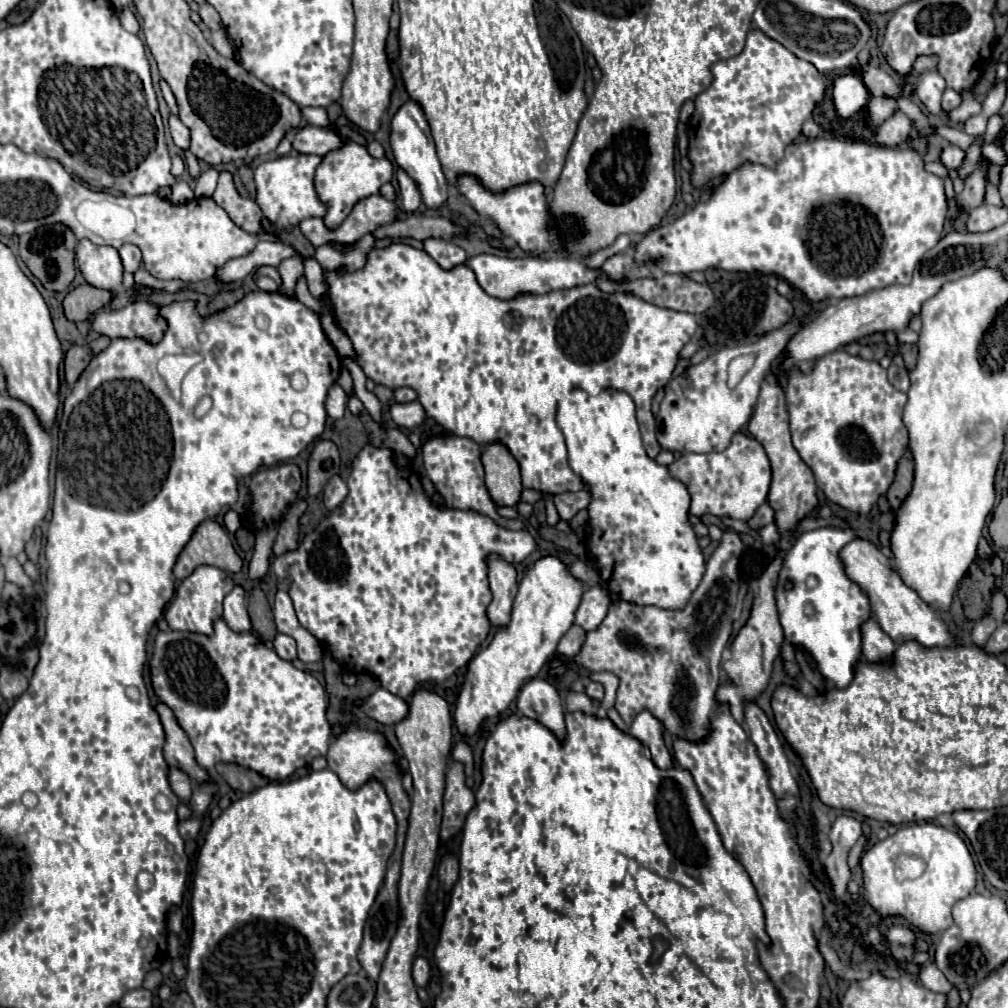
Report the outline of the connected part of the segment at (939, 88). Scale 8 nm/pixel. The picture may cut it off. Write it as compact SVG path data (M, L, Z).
M936 69L920 73L920 77L916 81L916 93L930 113L940 111L940 99L942 99L944 89L946 89L946 83Z

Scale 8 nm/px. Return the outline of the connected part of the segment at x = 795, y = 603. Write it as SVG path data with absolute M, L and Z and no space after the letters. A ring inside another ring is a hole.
M830 527L798 535L782 559L776 585L776 605L784 639L802 647L834 689L844 689L852 683L854 667L862 661L862 625L872 619L868 595L846 575L846 567L840 559L840 551L852 539L858 539L856 531ZM788 579L794 581L794 589L790 591L784 589L784 581Z

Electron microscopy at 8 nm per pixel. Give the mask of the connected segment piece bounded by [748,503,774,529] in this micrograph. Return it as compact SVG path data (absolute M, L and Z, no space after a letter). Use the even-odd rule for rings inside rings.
M764 503L758 511L756 511L756 515L748 521L748 525L752 527L752 529L758 529L758 527L762 527L762 525L766 525L766 523L772 523L774 521L774 509L768 505L768 503Z

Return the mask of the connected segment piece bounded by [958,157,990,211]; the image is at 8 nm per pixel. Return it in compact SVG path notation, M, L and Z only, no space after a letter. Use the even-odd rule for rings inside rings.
M982 157L978 167L974 167L974 171L966 177L964 191L958 195L958 207L962 211L970 211L970 209L982 205L986 181L988 181L988 167L990 167L990 161L986 157Z

